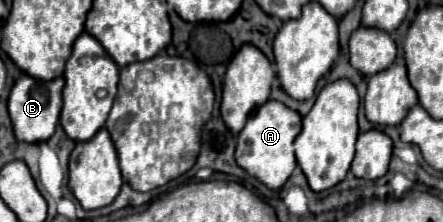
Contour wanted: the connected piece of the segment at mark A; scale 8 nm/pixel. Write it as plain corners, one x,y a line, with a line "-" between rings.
268,100
260,110
256,110
242,132
238,134
238,146
236,146
236,164
244,168
250,176
260,180
270,190
280,190
286,180
290,178
292,170
296,168
296,156
294,156
294,140
302,130
302,116
282,102

